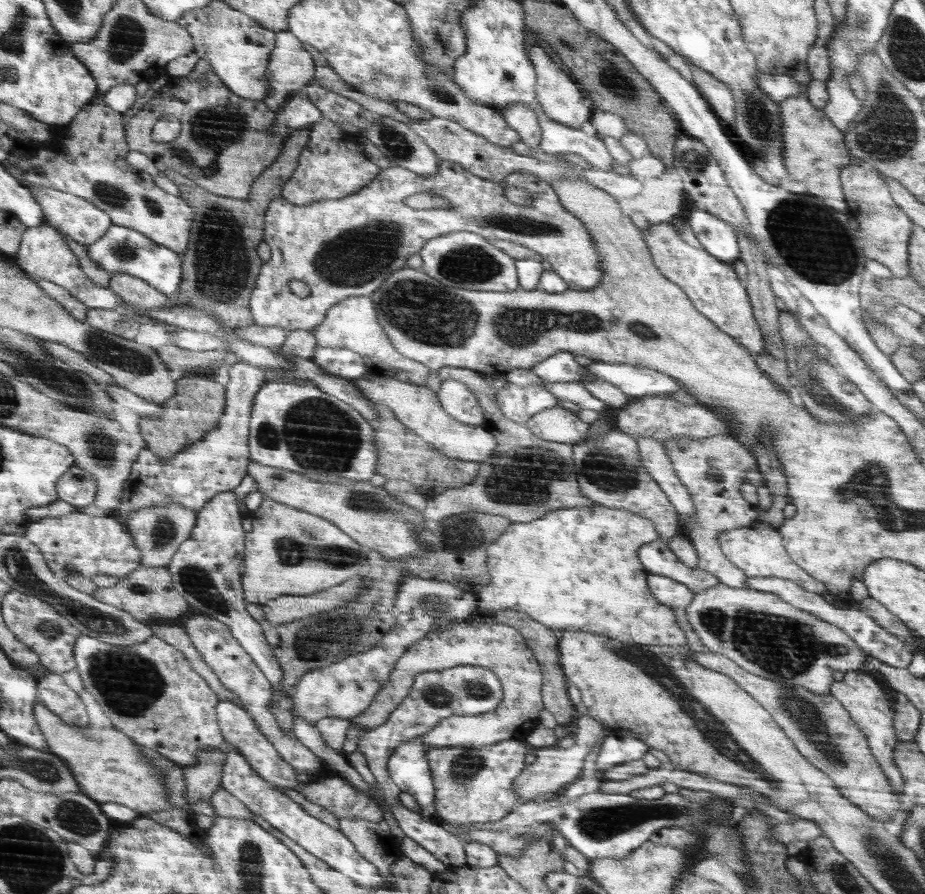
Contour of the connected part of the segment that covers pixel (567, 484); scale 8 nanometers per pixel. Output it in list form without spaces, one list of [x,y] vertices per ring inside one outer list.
[[[458,367],[438,369],[436,373],[441,381],[460,380],[474,392],[485,415],[485,423],[480,427],[494,436],[498,448],[494,458],[480,463],[481,470],[469,485],[445,489],[427,499],[421,512],[426,521],[441,522],[452,514],[481,512],[504,515],[512,523],[524,523],[537,521],[558,509],[600,505],[581,493],[572,443],[547,441],[534,435],[525,424],[505,418],[496,406],[495,391],[488,388],[481,373]]]

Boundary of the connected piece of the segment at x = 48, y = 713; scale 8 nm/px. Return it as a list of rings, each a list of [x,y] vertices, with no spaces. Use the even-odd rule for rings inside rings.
[[[41,701],[37,703],[35,711],[49,740],[51,752],[61,756],[69,764],[82,792],[101,803],[116,802],[134,808],[144,816],[173,808],[169,799],[169,786],[165,783],[165,772],[151,763],[141,745],[129,734],[116,726],[96,729],[92,726],[71,725]]]

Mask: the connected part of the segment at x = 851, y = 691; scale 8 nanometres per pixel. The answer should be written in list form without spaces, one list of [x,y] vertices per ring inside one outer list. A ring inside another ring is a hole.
[[[848,671],[844,674],[842,680],[834,682],[829,692],[842,703],[842,706],[849,711],[856,725],[864,731],[872,753],[882,766],[883,773],[886,774],[889,781],[893,784],[894,790],[903,802],[904,808],[904,804],[907,802],[902,796],[902,785],[904,781],[898,766],[893,761],[893,750],[898,743],[897,734],[893,725],[894,711],[888,705],[888,699],[884,694],[884,690],[882,690],[880,684],[870,673],[864,671]]]

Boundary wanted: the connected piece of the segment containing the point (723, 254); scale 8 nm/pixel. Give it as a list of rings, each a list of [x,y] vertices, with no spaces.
[[[693,207],[688,215],[688,222],[701,247],[714,255],[714,258],[724,262],[733,262],[738,259],[738,234],[727,222],[712,216],[709,212]]]

